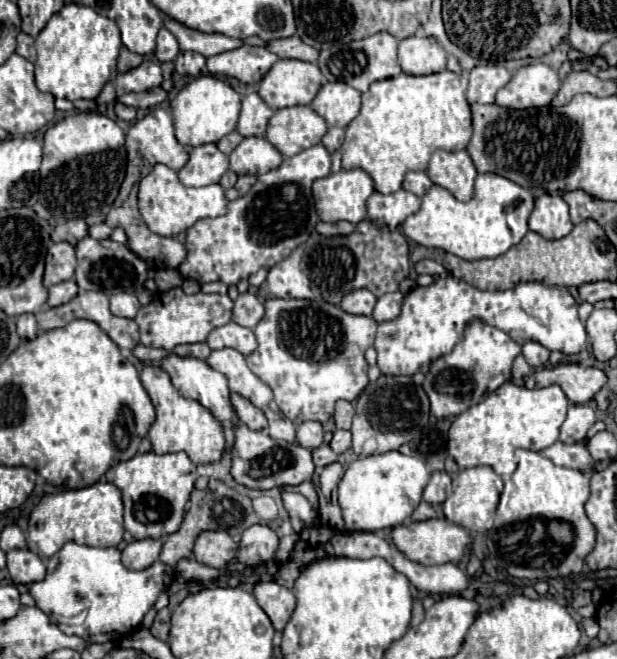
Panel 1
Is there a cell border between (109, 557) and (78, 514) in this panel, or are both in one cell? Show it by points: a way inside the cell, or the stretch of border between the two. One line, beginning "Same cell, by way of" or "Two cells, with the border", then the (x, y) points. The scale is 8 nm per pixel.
Two cells, with the border (46, 560), (50, 559), (52, 556), (55, 556), (68, 542), (71, 541), (76, 542), (76, 544), (98, 548), (105, 548), (110, 546), (119, 547)

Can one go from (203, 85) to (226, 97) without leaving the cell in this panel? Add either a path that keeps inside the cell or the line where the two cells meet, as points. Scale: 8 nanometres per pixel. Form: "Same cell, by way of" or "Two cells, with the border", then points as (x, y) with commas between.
Same cell, by way of (212, 92)

